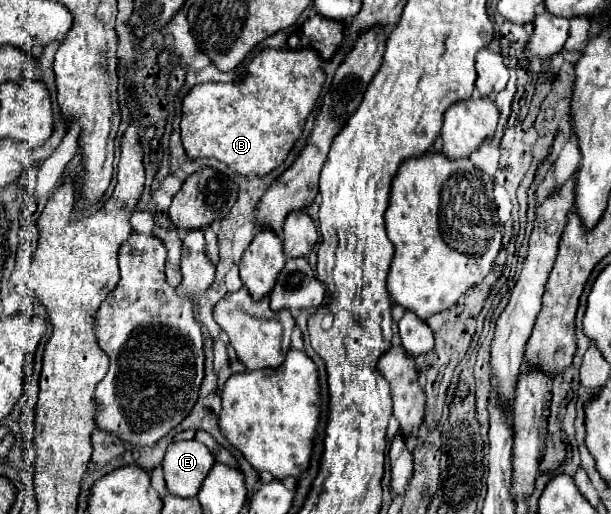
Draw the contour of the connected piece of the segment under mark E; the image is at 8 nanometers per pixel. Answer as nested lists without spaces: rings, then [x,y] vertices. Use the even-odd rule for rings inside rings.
[[[198,440],[170,444],[162,462],[168,492],[180,498],[196,496],[212,464],[214,456]]]

